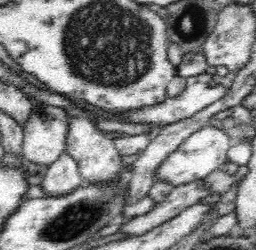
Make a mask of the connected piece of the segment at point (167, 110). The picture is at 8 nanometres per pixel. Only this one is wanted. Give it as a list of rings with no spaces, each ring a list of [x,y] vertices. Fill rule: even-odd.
[[[207,72],[186,77],[186,87],[176,97],[166,99],[160,105],[136,111],[120,118],[122,121],[137,123],[164,122],[174,124],[180,120],[194,117],[200,111],[210,107],[212,103],[224,99],[232,87],[224,83],[216,83],[213,75]]]

